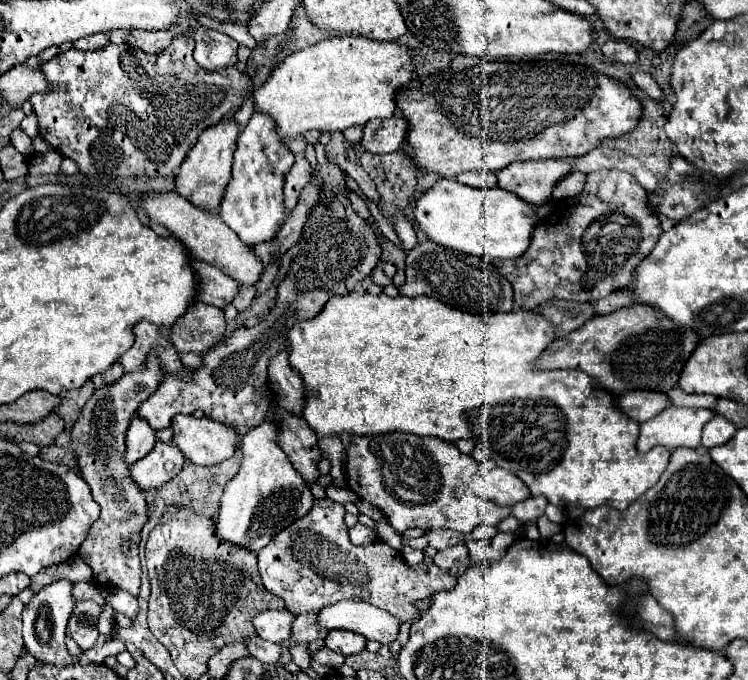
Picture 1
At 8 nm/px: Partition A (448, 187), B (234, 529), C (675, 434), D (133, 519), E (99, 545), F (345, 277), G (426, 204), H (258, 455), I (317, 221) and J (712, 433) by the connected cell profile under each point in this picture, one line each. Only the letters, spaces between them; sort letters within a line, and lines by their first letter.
A G
B H
C
D E
F I
J

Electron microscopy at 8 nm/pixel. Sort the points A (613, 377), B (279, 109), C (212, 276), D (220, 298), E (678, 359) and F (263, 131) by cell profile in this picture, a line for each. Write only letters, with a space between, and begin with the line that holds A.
A E
B
C D
F

